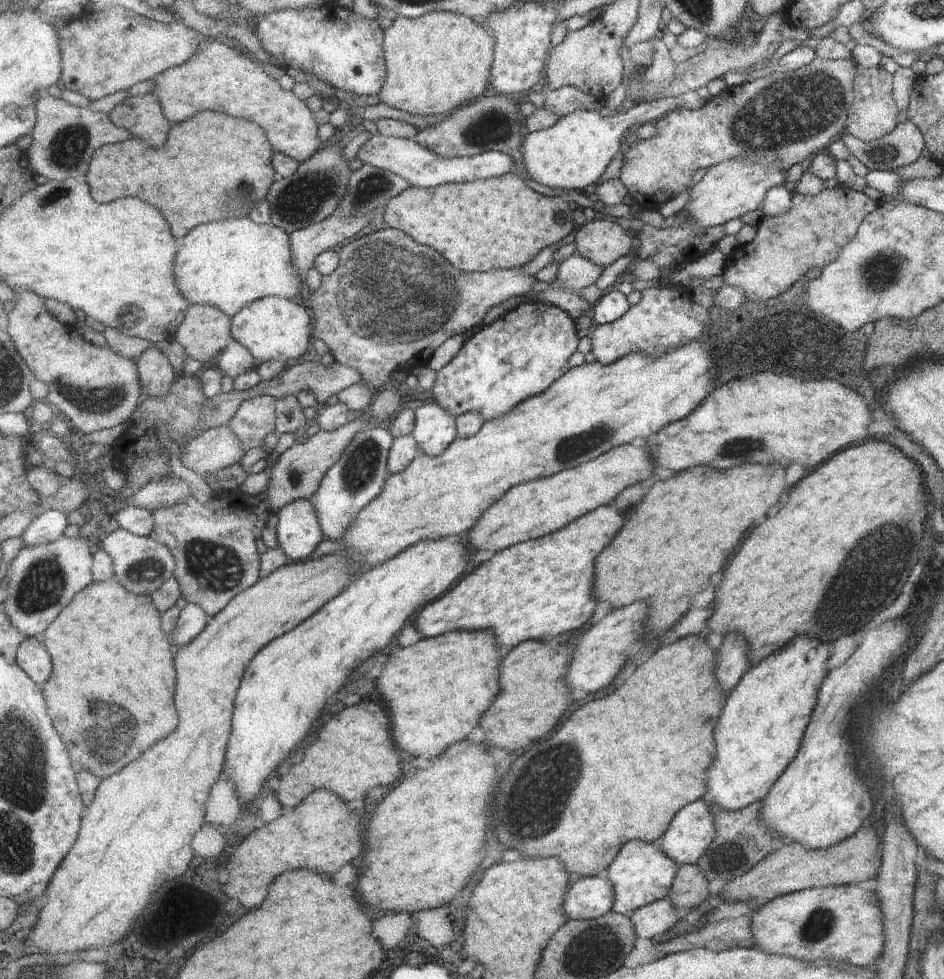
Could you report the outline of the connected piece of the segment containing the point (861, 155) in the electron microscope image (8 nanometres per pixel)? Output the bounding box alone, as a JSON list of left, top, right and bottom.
[839,117,925,171]

